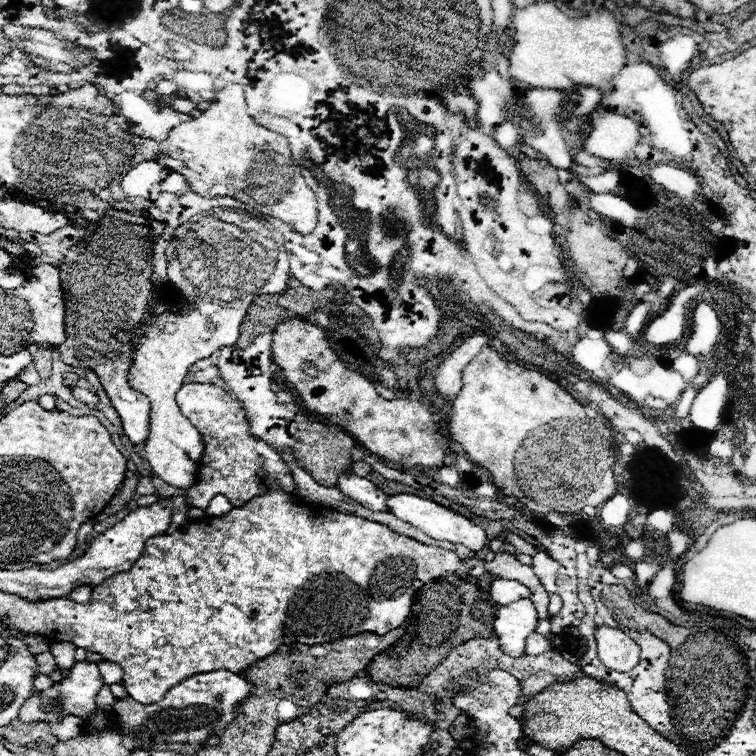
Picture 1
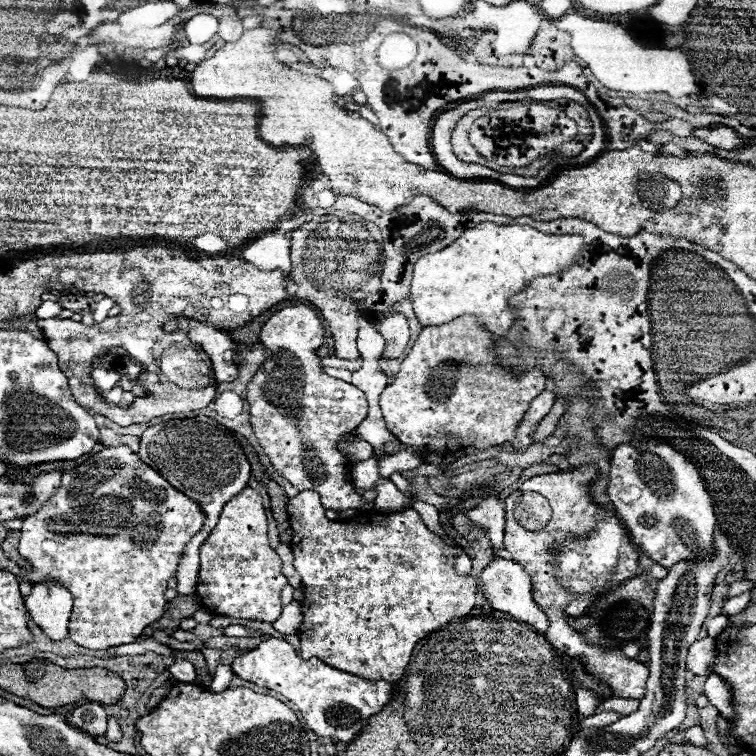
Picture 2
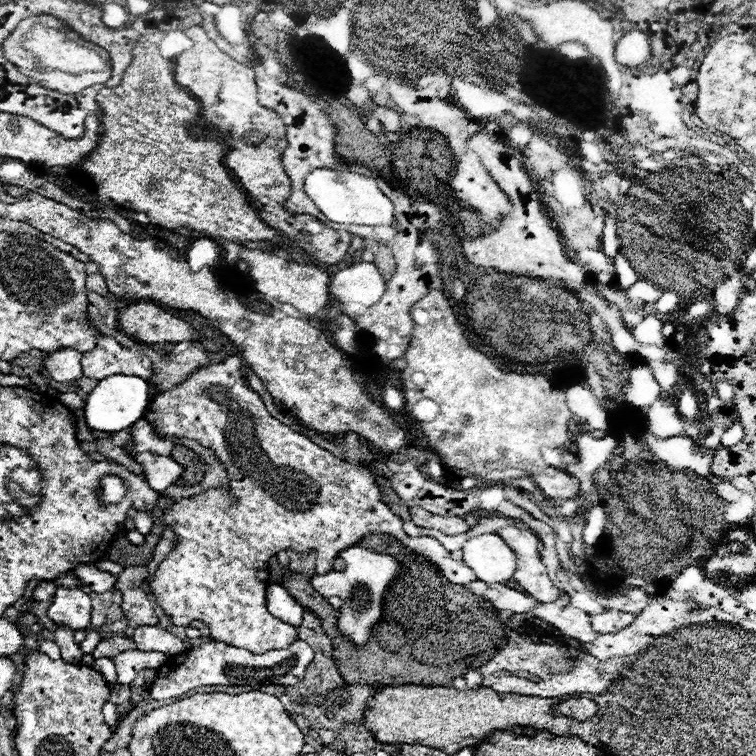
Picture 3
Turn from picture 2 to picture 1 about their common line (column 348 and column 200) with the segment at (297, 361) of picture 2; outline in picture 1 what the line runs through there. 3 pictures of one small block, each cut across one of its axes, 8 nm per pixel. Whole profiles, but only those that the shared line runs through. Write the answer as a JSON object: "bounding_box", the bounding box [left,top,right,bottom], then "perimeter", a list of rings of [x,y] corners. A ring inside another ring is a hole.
{"bounding_box":[178,382,294,508],"perimeter":[[[192,382],[184,384],[182,390],[178,390],[178,404],[182,408],[182,414],[198,428],[202,440],[206,442],[206,458],[202,456],[202,462],[198,464],[198,480],[186,494],[188,502],[194,508],[208,508],[212,496],[216,494],[224,494],[232,502],[232,506],[246,504],[246,500],[252,500],[254,496],[270,488],[270,478],[272,488],[282,488],[284,492],[294,494],[294,480],[288,474],[288,466],[272,446],[250,436],[250,422],[240,408],[240,402],[232,394],[224,392],[214,384]],[[270,468],[272,472],[268,478]],[[204,474],[216,484],[214,490],[204,490]]]}

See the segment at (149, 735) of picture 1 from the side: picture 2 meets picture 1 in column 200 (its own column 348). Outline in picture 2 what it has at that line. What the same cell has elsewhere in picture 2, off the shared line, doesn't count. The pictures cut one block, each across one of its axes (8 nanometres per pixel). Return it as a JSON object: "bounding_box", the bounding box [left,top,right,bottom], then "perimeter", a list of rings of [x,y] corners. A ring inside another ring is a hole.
{"bounding_box":[232,638,394,742],"perimeter":[[[270,638],[256,648],[240,654],[232,662],[232,670],[242,680],[254,682],[262,688],[276,690],[298,706],[306,724],[322,738],[336,738],[350,742],[364,730],[368,718],[384,710],[392,698],[394,686],[386,680],[364,680],[354,674],[340,672],[318,658],[302,660],[294,646],[282,638]]]}

